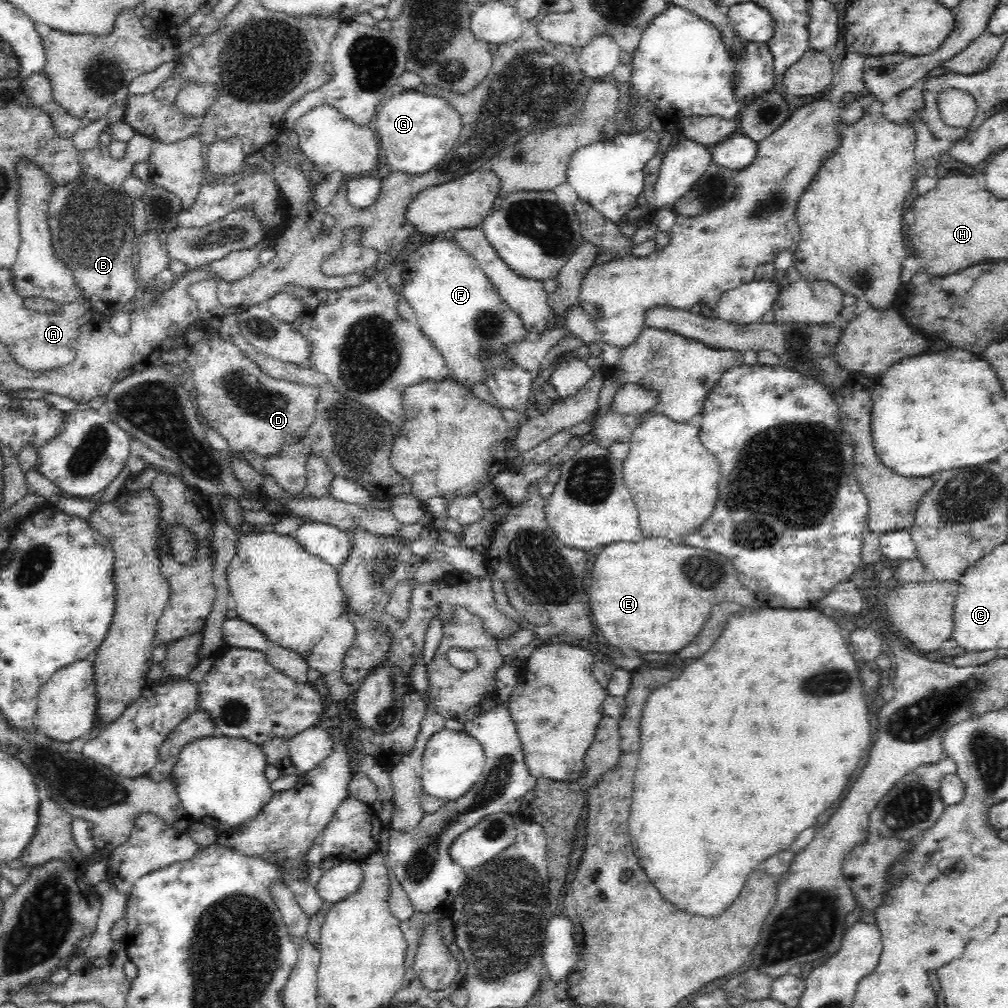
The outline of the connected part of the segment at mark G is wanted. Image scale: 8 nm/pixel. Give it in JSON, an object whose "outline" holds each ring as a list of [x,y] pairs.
{"outline":[[[394,90],[378,106],[377,113],[376,125],[384,152],[385,172],[396,170],[408,175],[424,175],[452,151],[463,130],[461,115],[450,102],[429,92]]]}

